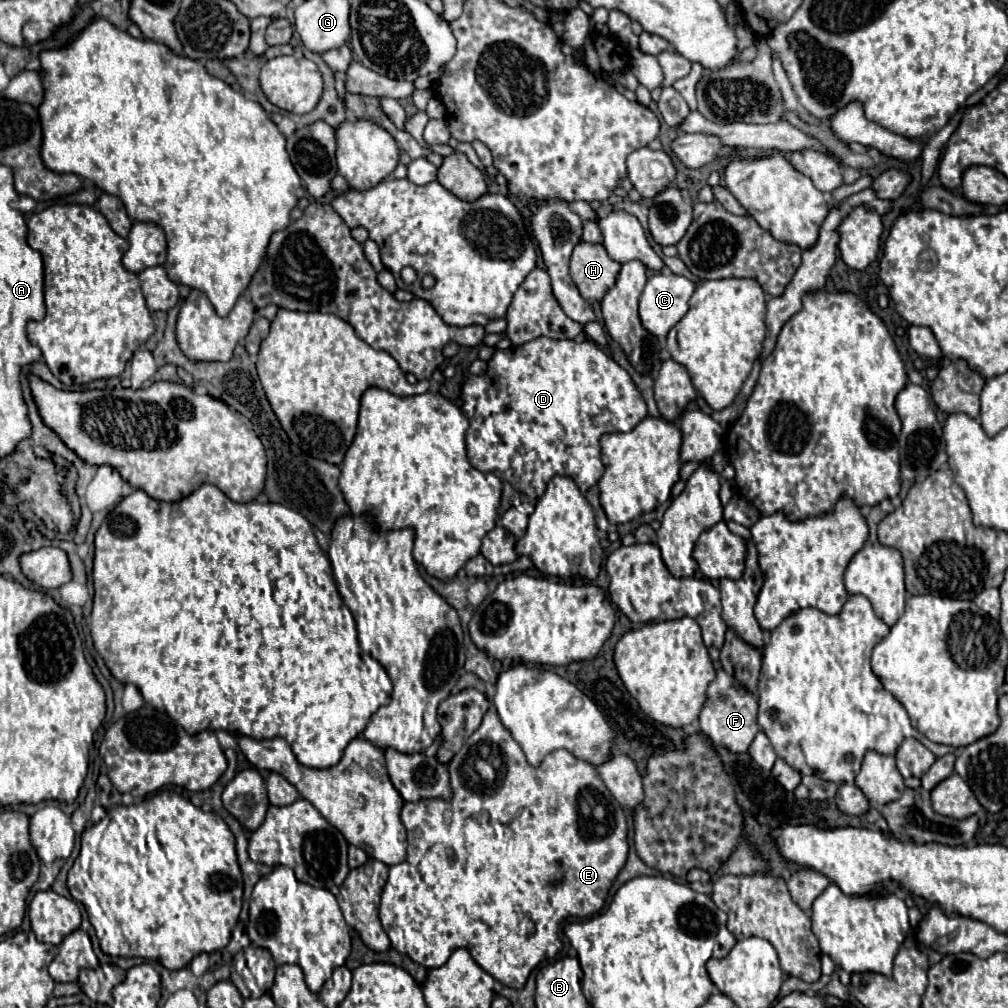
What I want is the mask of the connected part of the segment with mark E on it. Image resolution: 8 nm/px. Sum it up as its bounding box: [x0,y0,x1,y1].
[379,708,629,988]

